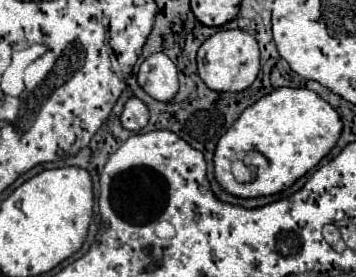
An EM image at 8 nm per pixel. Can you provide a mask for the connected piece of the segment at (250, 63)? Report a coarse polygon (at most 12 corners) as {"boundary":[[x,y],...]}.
{"boundary":[[220,29],[198,49],[212,91],[248,89],[260,71],[256,39]]}

